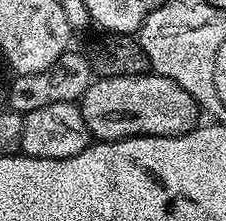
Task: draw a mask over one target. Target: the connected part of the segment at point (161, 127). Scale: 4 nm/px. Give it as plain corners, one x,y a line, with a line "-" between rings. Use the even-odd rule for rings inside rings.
148,73
149,75
109,75
106,79
101,77
94,78
93,84
87,89
87,93
83,93
83,97
79,101
81,112
83,113
83,121
87,121
87,129
90,136
94,140
114,143
120,139
134,139
137,135
154,135
155,137
175,137
176,135
185,135
188,131
192,131
198,126
199,108
195,97
191,97
191,93
187,93
187,89
183,89
183,85
179,85
175,81
171,81
167,77
156,73

